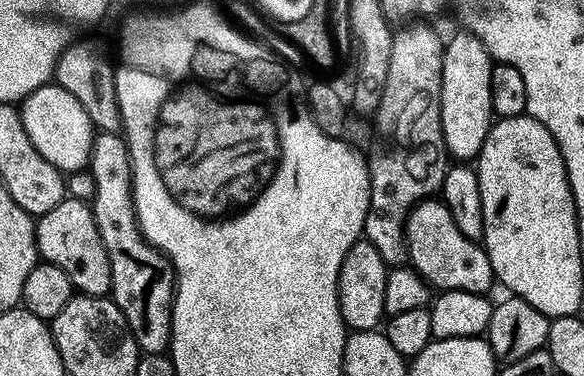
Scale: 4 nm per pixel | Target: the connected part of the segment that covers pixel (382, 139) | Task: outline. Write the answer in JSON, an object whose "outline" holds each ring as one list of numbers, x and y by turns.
{"outline":[[404,23,392,34,390,67,386,70,386,87,382,87,380,102,374,114,376,134,372,146,366,152,368,170,368,199,364,214,363,240,369,241,382,255,385,266,400,267,408,261,408,248,404,242,404,223,408,212,419,201,427,201,439,194,444,173,450,158,444,147,442,115,440,114,440,92,442,91,442,55,445,42,431,29,428,23]]}

